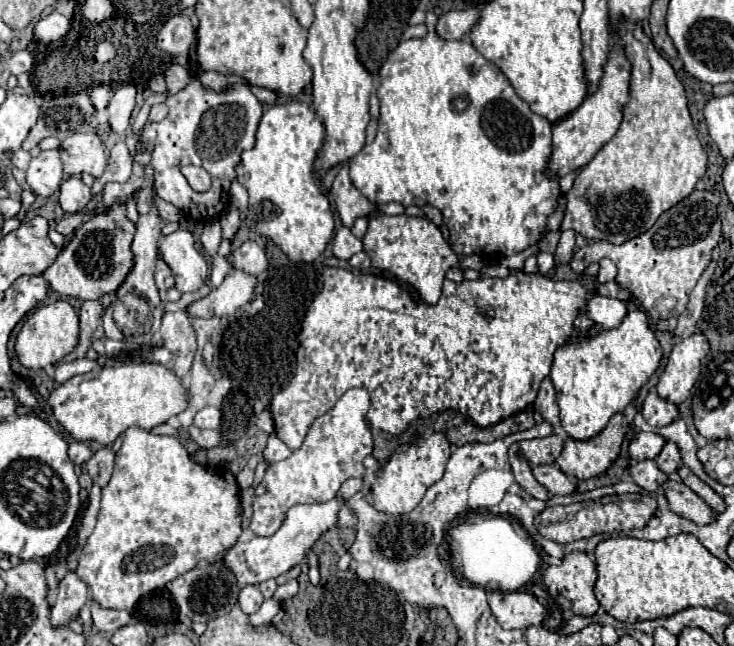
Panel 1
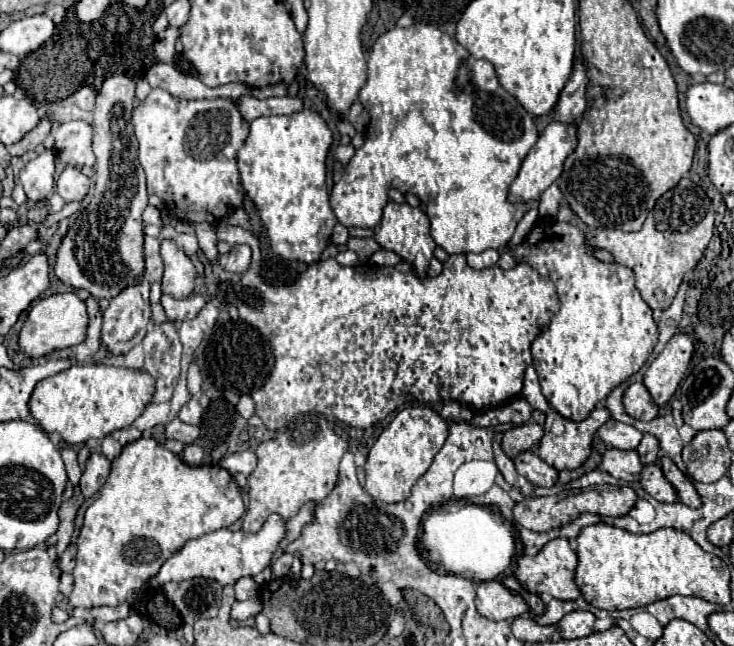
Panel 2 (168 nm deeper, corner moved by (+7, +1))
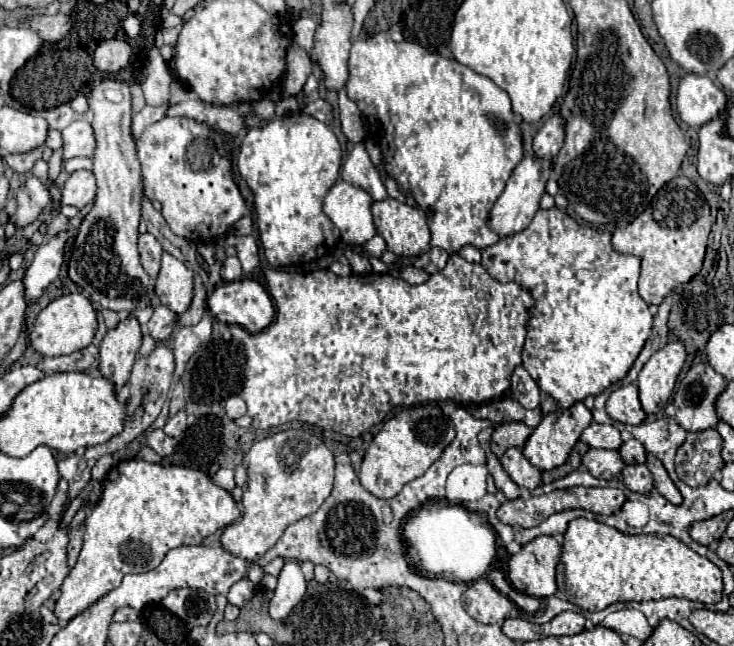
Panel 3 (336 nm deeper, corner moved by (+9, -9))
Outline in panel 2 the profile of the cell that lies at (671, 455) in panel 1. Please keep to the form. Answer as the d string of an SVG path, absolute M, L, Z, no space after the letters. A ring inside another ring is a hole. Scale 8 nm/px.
M643 433L643 439L637 445L637 453L641 457L641 463L645 463L645 465L657 463L657 459L659 459L659 441L653 435Z

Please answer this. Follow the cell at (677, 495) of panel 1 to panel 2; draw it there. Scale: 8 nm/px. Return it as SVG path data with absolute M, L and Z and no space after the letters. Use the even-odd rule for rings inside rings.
M657 463L653 465L643 465L643 471L641 471L641 485L643 489L655 497L657 501L663 501L663 503L675 503L675 489L669 485L669 481L665 481L663 473L661 473L661 467Z

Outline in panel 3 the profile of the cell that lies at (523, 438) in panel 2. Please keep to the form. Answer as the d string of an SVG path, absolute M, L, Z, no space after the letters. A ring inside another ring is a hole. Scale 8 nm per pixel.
M503 423L503 425L497 425L495 431L493 431L493 437L491 437L491 451L495 453L497 459L501 459L503 453L509 447L521 449L527 443L531 433L533 431L525 423Z

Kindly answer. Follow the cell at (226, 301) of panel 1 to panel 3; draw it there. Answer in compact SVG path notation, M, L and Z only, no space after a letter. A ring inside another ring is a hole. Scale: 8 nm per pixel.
M159 305L159 307L155 307L151 321L147 323L147 333L157 341L165 341L177 327L179 327L177 315L169 307Z

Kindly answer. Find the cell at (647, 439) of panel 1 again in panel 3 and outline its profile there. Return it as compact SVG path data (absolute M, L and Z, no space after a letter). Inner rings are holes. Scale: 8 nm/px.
M591 423L583 435L581 435L581 441L589 443L589 447L595 447L595 449L619 449L621 447L621 433L617 427L613 425L599 425L599 423Z

